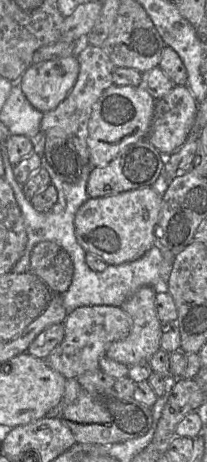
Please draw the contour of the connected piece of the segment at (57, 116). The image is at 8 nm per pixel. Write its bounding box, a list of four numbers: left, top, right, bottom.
[40,45,116,164]

